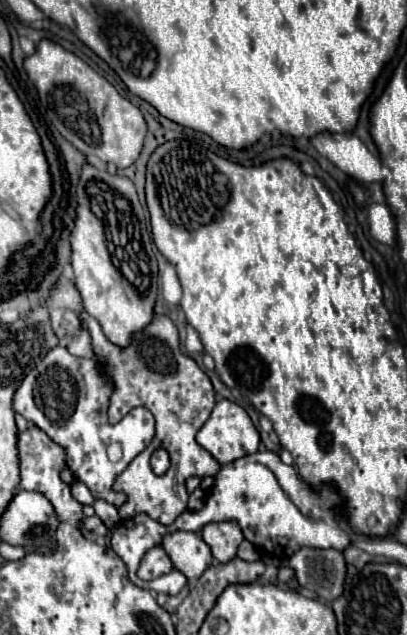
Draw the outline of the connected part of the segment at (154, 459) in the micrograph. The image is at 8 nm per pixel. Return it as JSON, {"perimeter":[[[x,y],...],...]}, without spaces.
{"perimeter":[[[163,448],[153,452],[153,456],[151,456],[151,468],[157,474],[165,474],[167,472],[167,468],[169,468],[169,454]]]}

